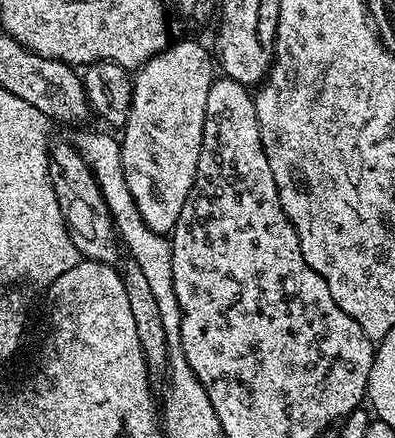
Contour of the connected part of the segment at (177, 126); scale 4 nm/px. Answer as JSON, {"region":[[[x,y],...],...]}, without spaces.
{"region":[[[174,40],[133,77],[131,111],[123,127],[125,134],[119,137],[121,176],[125,178],[124,192],[135,201],[139,217],[156,233],[172,234],[193,186],[203,143],[207,91],[215,80],[211,53],[210,57],[197,41]]]}

